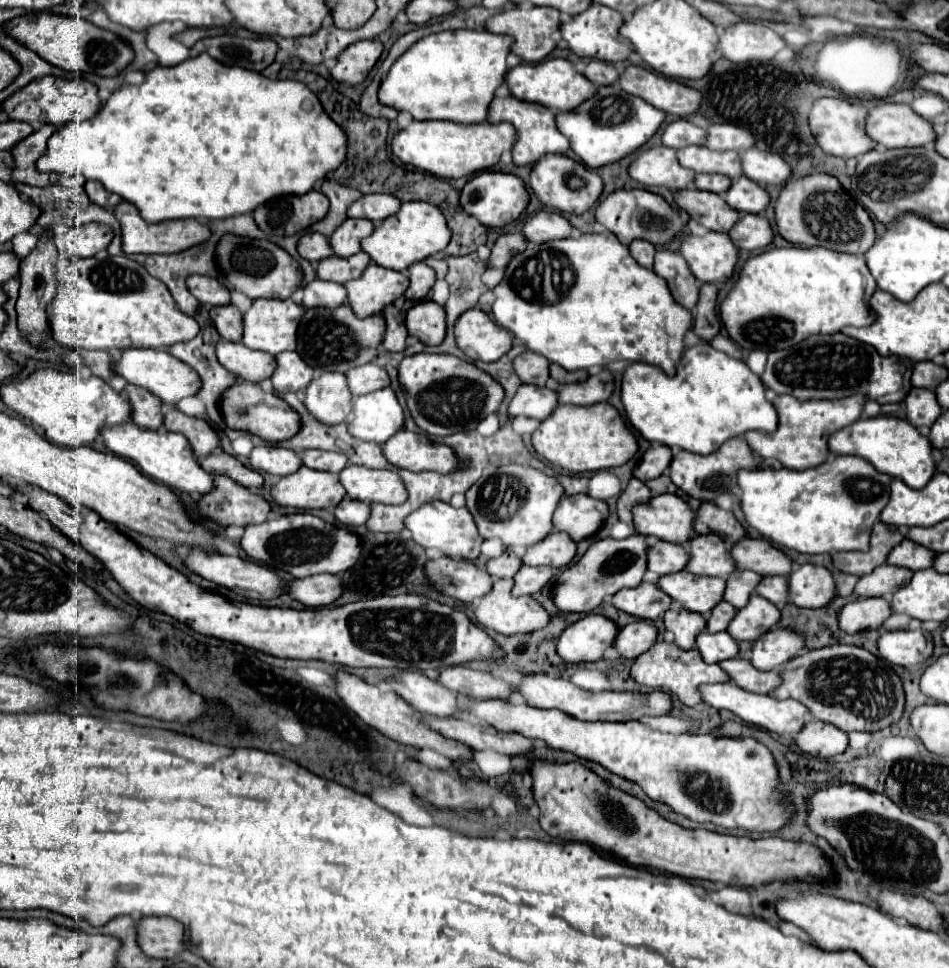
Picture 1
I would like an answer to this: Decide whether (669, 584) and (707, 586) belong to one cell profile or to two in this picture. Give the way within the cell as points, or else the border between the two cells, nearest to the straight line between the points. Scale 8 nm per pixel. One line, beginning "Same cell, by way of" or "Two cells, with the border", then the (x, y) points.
Same cell, by way of (689, 585)

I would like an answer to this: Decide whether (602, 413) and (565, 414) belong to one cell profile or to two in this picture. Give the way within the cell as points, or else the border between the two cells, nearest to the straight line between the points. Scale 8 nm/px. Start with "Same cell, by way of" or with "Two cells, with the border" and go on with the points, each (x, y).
Same cell, by way of (584, 419)

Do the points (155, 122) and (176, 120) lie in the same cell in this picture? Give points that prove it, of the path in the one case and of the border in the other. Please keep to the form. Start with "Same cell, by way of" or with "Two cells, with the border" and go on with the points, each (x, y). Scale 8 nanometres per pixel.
Same cell, by way of (167, 132)

